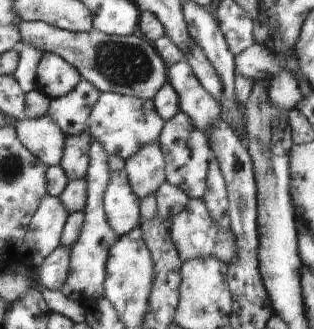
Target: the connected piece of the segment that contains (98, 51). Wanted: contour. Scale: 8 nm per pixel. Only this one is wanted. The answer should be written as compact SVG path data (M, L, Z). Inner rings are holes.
M22 20L19 27L21 43L33 45L42 53L50 52L75 67L82 80L89 81L101 92L114 92L152 100L167 82L165 61L158 55L151 42L141 34L117 36L91 29L87 32L71 32L42 21Z

